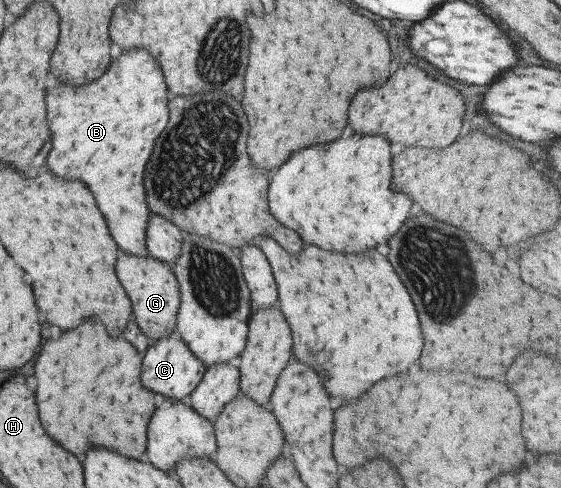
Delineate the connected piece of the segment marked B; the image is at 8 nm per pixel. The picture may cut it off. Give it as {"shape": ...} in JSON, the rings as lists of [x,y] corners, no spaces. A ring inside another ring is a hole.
{"shape":[[[145,50],[119,56],[111,68],[89,86],[55,86],[45,96],[51,152],[47,168],[65,180],[79,180],[95,198],[109,234],[119,250],[146,256],[147,206],[143,192],[143,166],[153,142],[167,124],[167,94],[163,74]]]}

